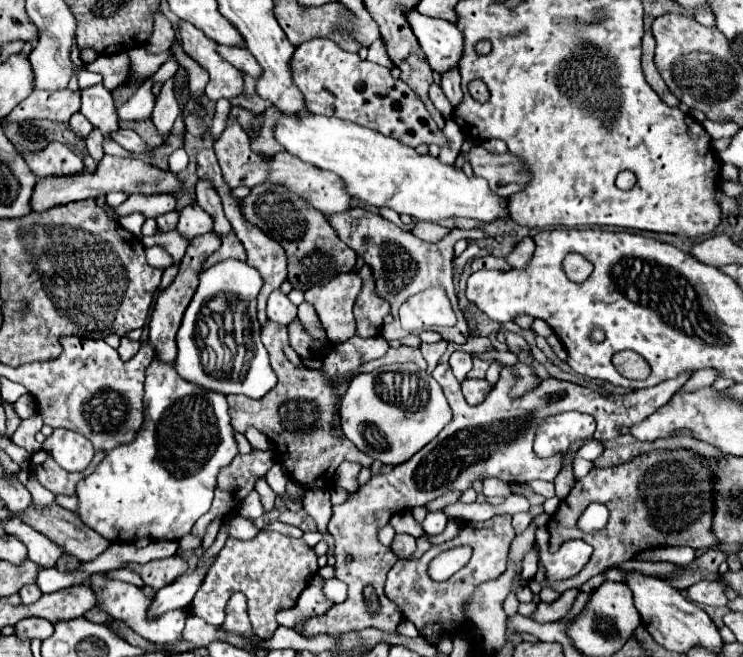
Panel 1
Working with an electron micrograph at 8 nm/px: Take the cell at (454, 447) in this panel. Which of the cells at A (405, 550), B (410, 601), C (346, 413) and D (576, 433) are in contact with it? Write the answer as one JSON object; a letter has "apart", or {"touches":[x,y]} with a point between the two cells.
{"A":{"touches":[393,552]},"B":{"touches":[388,596]},"C":{"touches":[442,428]},"D":{"touches":[556,414]}}

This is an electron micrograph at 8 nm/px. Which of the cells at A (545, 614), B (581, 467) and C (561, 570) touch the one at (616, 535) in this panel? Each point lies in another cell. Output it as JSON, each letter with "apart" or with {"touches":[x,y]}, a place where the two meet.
{"A":{"touches":[569,589]},"B":{"touches":[586,474]},"C":{"touches":[560,546]}}

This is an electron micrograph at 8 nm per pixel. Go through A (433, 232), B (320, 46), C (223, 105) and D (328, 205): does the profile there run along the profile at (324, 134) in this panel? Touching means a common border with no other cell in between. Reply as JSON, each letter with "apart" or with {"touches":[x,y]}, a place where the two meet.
{"A":{"touches":[426,221]},"B":{"touches":[363,126]},"C":"apart","D":{"touches":[324,171]}}

